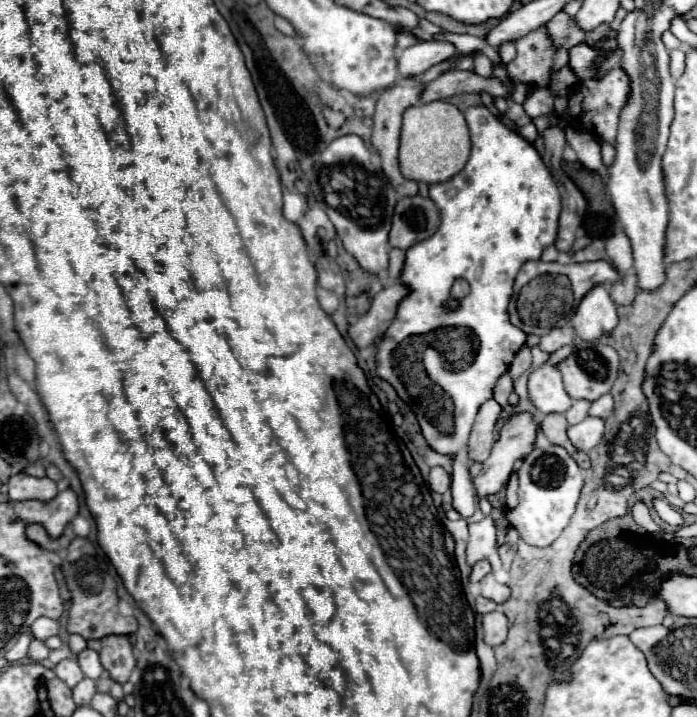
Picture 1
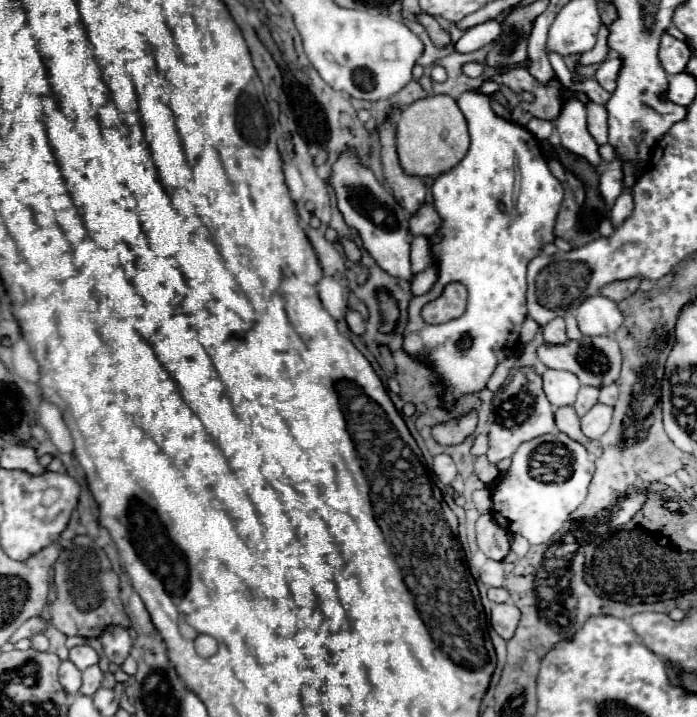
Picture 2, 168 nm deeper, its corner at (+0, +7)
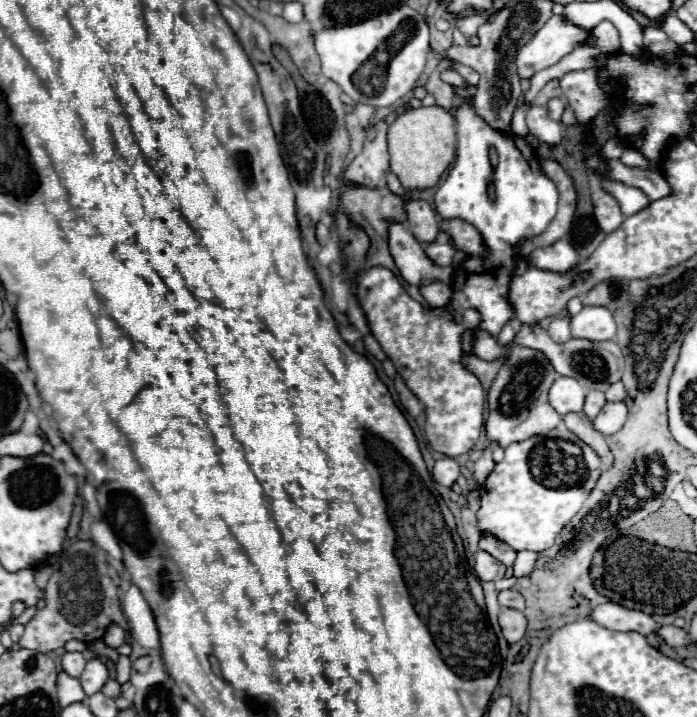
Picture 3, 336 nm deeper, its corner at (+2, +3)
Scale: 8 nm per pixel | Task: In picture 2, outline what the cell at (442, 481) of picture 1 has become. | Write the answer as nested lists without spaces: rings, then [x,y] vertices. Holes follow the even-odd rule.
[[[438,454],[434,456],[434,464],[432,464],[432,470],[436,474],[436,478],[442,482],[442,484],[452,484],[452,480],[456,478],[456,466],[454,466],[454,460],[448,456],[448,454]]]

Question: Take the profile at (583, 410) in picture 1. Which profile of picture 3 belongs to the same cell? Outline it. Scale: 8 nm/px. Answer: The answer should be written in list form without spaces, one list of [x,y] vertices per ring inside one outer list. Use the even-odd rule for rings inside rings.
[[[590,390],[588,396],[586,396],[586,404],[584,404],[584,414],[594,420],[598,416],[598,412],[602,410],[602,406],[606,404],[606,398],[604,398],[604,392],[600,390]]]

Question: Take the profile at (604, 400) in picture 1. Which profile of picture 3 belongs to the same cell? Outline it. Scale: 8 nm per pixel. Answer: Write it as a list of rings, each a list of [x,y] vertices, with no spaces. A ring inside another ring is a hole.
[[[622,382],[612,384],[612,386],[608,388],[608,392],[606,392],[606,400],[608,400],[608,402],[616,402],[616,400],[624,400],[624,398],[626,398],[626,388],[624,388]]]

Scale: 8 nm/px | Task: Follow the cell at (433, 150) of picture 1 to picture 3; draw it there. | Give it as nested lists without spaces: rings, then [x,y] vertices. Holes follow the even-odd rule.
[[[442,106],[408,110],[388,128],[388,152],[390,170],[398,176],[406,190],[428,190],[440,182],[440,176],[454,162],[456,154],[456,120]]]

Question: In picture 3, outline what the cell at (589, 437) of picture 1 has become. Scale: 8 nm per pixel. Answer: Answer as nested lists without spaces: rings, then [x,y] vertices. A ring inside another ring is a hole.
[[[606,402],[602,412],[596,416],[594,426],[604,436],[610,436],[624,426],[626,418],[628,418],[628,408],[624,402]]]

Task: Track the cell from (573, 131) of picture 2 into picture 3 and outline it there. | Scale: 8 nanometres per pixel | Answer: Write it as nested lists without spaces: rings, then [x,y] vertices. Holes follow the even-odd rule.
[[[608,158],[608,176],[614,180],[620,180],[624,184],[636,184],[636,188],[644,190],[650,200],[660,200],[660,198],[672,194],[670,184],[658,170],[628,168],[620,160]]]

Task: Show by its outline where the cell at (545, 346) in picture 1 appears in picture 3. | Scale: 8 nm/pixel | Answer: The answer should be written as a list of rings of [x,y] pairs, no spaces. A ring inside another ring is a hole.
[[[554,318],[548,326],[548,334],[554,342],[564,342],[570,338],[570,320],[568,318]]]

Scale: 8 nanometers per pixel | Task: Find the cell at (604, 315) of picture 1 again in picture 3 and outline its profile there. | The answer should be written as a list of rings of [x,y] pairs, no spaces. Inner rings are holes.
[[[584,306],[578,314],[570,316],[572,338],[586,340],[612,340],[616,336],[616,322],[608,308]]]

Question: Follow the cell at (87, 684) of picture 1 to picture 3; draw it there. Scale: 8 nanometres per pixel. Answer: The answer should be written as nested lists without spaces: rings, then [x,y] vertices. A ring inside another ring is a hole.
[[[94,658],[94,660],[88,660],[82,676],[80,676],[80,682],[82,682],[82,688],[86,692],[86,696],[92,696],[96,692],[102,690],[102,686],[106,684],[108,680],[108,668],[102,660]]]

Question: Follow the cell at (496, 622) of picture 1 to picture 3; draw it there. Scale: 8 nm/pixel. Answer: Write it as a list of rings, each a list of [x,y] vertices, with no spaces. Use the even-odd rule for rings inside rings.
[[[504,608],[504,610],[500,612],[500,616],[498,616],[498,622],[500,622],[500,628],[502,628],[504,638],[506,638],[510,644],[518,642],[518,640],[524,636],[526,628],[528,628],[526,616],[524,616],[520,610],[512,610],[512,608]]]

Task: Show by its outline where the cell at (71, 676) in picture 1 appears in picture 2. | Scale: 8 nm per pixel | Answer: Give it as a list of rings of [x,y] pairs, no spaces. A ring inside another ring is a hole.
[[[64,660],[60,664],[60,684],[66,688],[68,694],[76,694],[82,684],[82,672],[70,660]]]

